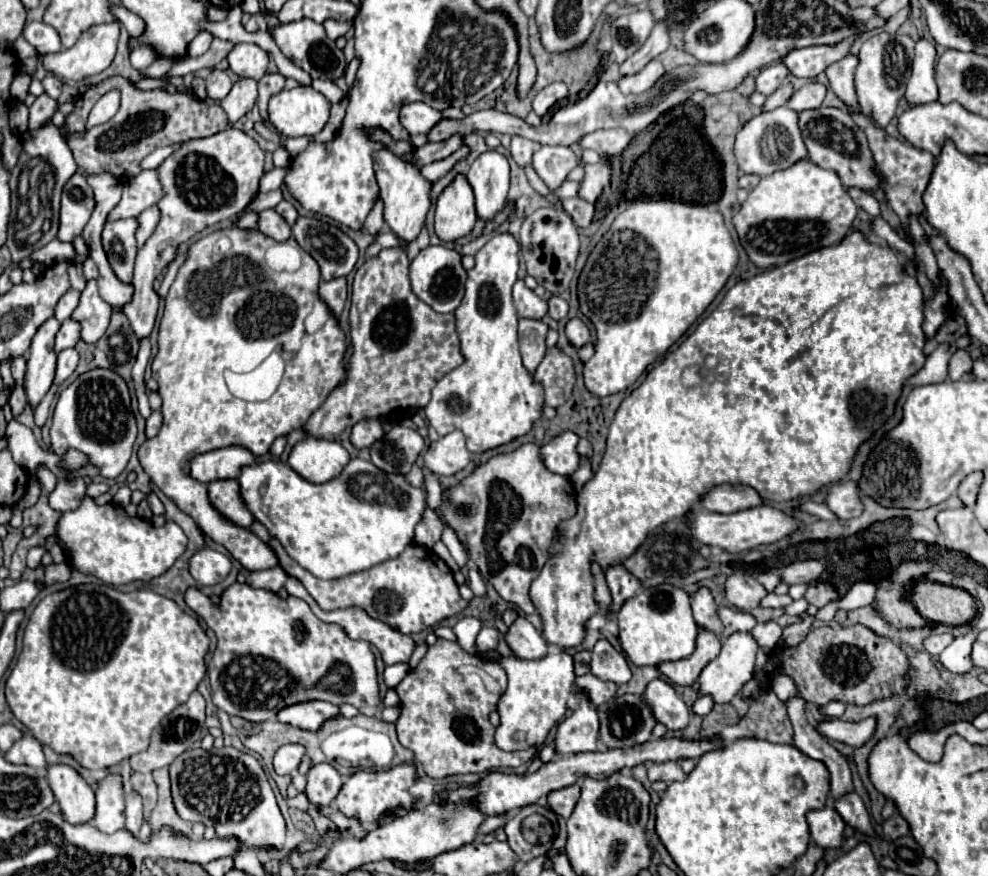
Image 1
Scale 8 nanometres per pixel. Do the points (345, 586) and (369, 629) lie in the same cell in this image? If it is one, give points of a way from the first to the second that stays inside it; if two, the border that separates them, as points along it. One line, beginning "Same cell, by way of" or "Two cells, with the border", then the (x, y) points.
Two cells, with the border (289, 576), (298, 579), (324, 611), (360, 608), (372, 619), (382, 621), (382, 623), (390, 625), (391, 628), (397, 629), (400, 633), (412, 636)

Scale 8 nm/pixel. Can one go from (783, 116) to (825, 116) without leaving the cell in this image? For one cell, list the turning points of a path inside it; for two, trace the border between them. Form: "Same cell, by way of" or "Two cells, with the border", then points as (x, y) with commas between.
Two cells, with the border (799, 114), (799, 128), (802, 134), (802, 139), (804, 140), (808, 152), (808, 158)

